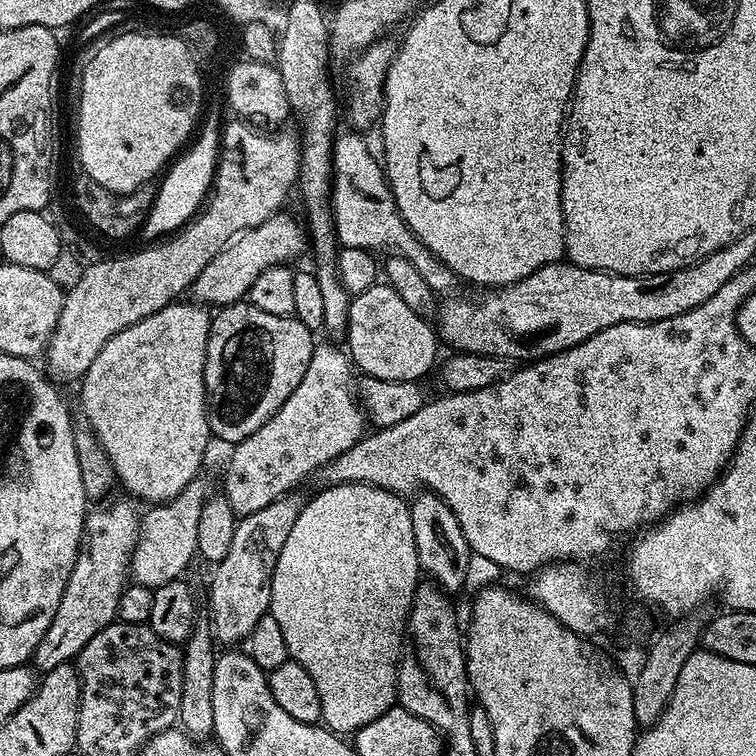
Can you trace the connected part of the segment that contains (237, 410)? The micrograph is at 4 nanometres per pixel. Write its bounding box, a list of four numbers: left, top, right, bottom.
[204,302,314,446]

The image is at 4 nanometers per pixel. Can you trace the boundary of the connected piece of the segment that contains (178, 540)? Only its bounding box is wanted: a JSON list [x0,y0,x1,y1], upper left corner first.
[130,478,210,588]

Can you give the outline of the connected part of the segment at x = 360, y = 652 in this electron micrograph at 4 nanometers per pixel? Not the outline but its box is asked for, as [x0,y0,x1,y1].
[270,484,422,734]

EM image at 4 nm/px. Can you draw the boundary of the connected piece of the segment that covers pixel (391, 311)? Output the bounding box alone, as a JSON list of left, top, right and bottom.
[346,282,438,380]

